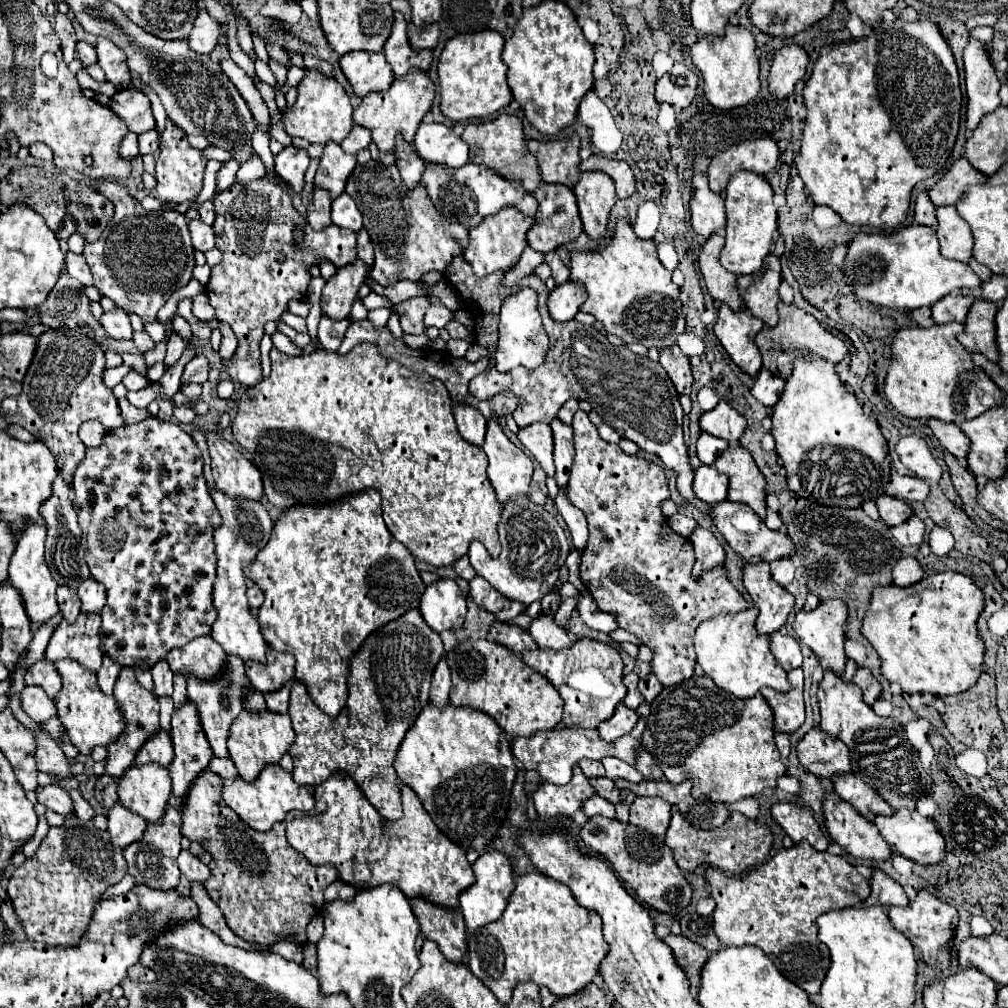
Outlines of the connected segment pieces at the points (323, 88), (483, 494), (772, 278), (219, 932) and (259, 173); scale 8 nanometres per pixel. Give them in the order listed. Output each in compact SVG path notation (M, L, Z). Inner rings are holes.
M304 66L304 78L300 80L300 84L296 86L298 98L292 106L286 106L280 116L282 116L282 126L284 132L288 136L298 136L304 138L308 142L316 142L316 144L326 144L328 140L334 142L342 142L350 128L352 128L352 104L350 104L350 96L346 94L346 90L342 88L340 82L336 82L334 78L324 76L322 72L318 72L316 68L308 68Z
M366 342L354 346L344 356L330 352L330 350L324 350L324 348L318 348L310 354L292 358L292 356L282 354L278 348L272 348L270 360L272 360L272 374L266 380L262 380L258 386L248 388L244 392L244 396L240 398L238 414L236 414L234 424L232 424L232 434L242 448L248 448L252 452L254 464L262 472L264 492L276 508L286 510L286 508L296 506L296 504L324 504L328 500L338 500L354 490L358 492L364 488L376 488L382 494L382 514L384 514L384 522L386 522L390 534L398 542L402 542L414 558L424 560L432 566L448 566L468 552L468 544L472 540L480 540L486 546L486 550L490 554L494 554L494 558L500 554L496 526L500 520L502 506L498 506L498 498L494 498L494 488L490 486L490 480L486 476L486 466L488 466L486 454L482 448L470 446L470 442L466 442L458 434L454 414L452 414L452 400L450 400L446 386L440 380L432 380L428 374L418 374L414 370L400 366L398 362L378 354L378 348L372 344L366 344Z
M774 254L766 256L764 266L758 274L738 276L738 290L746 302L746 308L766 326L778 324L776 304L780 302L780 294L778 294L780 282L782 282L780 260Z
M192 884L190 888L190 898L198 904L200 908L200 922L212 930L218 938L222 938L228 944L234 944L238 948L242 948L244 940L240 940L224 922L224 914L222 910L216 906L216 902L206 894L206 888L202 884Z
M250 158L250 162L244 162L236 174L236 180L244 182L244 180L252 180L252 178L262 178L266 174L264 164L260 162L260 158Z

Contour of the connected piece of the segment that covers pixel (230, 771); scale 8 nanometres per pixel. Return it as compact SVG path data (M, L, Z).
M212 758L208 768L212 772L216 772L218 776L222 776L222 778L234 778L234 776L238 776L238 770L236 770L236 766L234 766L234 762L230 758Z

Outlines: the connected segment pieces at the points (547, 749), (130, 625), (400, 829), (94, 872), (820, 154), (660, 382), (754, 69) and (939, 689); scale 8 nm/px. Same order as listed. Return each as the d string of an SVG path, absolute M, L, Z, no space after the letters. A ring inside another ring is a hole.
M640 717L632 734L618 738L618 742L602 742L598 738L596 730L574 730L574 728L554 728L548 732L536 732L528 738L514 738L512 750L516 760L522 762L524 770L536 770L542 780L552 782L552 784L566 784L572 778L572 768L582 760L582 758L590 758L590 760L602 760L606 756L614 756L620 758L628 764L634 764L634 750L640 744L640 736L646 728L646 719Z
M146 418L138 424L120 426L118 430L106 432L102 438L102 444L98 448L88 448L86 458L78 464L78 470L74 474L74 504L78 514L78 524L82 528L82 546L86 552L86 562L90 566L90 574L94 580L102 582L106 586L108 598L102 608L102 626L100 626L100 638L102 648L108 656L112 656L122 666L134 666L140 660L146 660L148 664L156 664L166 658L166 654L172 648L180 648L188 644L192 638L208 636L210 626L214 624L214 618L218 612L212 604L212 590L214 590L214 578L216 578L216 562L214 562L214 540L212 532L220 526L220 514L208 494L208 486L202 474L202 454L196 446L196 442L174 422L160 420L160 418Z
M332 774L328 780L314 786L312 796L316 806L310 814L292 810L286 816L288 844L312 864L334 864L344 882L358 886L352 868L354 864L368 864L372 878L366 886L396 884L408 898L424 896L448 908L458 908L458 894L474 884L474 872L466 860L466 850L454 846L454 842L430 822L430 816L410 786L402 786L404 814L394 822L384 820L364 798L358 784L340 774Z
M38 786L36 792L38 792L38 802L64 816L64 824L48 830L34 858L24 862L20 868L16 868L16 872L8 880L8 894L16 908L16 916L22 920L22 926L30 940L46 942L50 946L74 946L80 942L82 934L86 932L86 926L90 924L90 918L94 914L94 906L102 900L104 892L110 886L118 884L124 878L128 866L122 850L118 850L118 846L110 842L110 834L98 830L92 822L82 822L74 814L72 798L62 786L44 786L44 788Z
M924 20L924 22L908 22L908 24L878 24L872 32L870 38L864 38L860 42L844 42L840 46L826 46L820 52L820 58L814 64L814 72L810 76L810 80L804 86L804 104L808 110L806 122L804 122L804 132L802 132L802 148L800 154L796 158L796 168L800 178L804 180L806 190L810 192L812 200L816 206L828 206L832 208L838 216L842 216L844 222L854 224L854 226L870 226L870 228L878 228L878 230L894 230L898 228L906 216L908 216L908 208L910 208L910 196L912 190L916 188L918 182L928 180L930 176L938 174L940 168L946 166L956 136L958 136L958 128L960 128L960 108L962 108L962 92L960 92L960 82L958 82L958 68L954 62L954 56L946 44L946 40L942 38L940 30Z
M532 272L522 278L518 286L530 286L538 292L538 310L544 322L544 330L550 338L550 350L546 356L546 364L536 370L526 370L518 366L506 374L478 374L470 382L470 392L476 398L492 398L498 392L510 390L520 398L520 404L514 410L516 424L528 426L534 422L550 424L556 418L558 410L568 398L586 400L592 410L596 410L602 420L612 426L622 438L636 442L642 450L656 454L666 468L678 474L676 488L680 496L698 508L706 518L710 518L710 504L702 504L702 500L694 498L692 482L694 470L688 460L688 450L682 438L682 406L678 402L678 392L670 382L670 376L660 366L660 362L652 362L648 356L634 354L628 346L614 346L608 342L606 334L596 330L594 326L584 326L576 320L554 322L546 312L548 288L546 284Z
M732 24L726 26L726 34L722 38L720 36L704 36L692 46L692 52L690 52L692 62L700 70L702 78L704 78L704 96L714 108L718 108L718 110L734 110L734 108L746 106L748 102L752 102L758 96L760 68L758 68L758 58L756 58L754 50L756 50L754 36L744 26L732 26Z
M940 572L912 584L908 588L884 586L872 592L872 604L862 622L862 634L876 648L882 660L882 676L888 682L894 682L902 688L904 694L924 694L930 692L934 696L960 694L970 690L984 668L984 640L978 634L978 616L984 610L984 594L982 590L960 572Z

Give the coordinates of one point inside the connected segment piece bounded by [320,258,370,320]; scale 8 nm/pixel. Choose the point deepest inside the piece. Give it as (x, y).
(339, 293)

